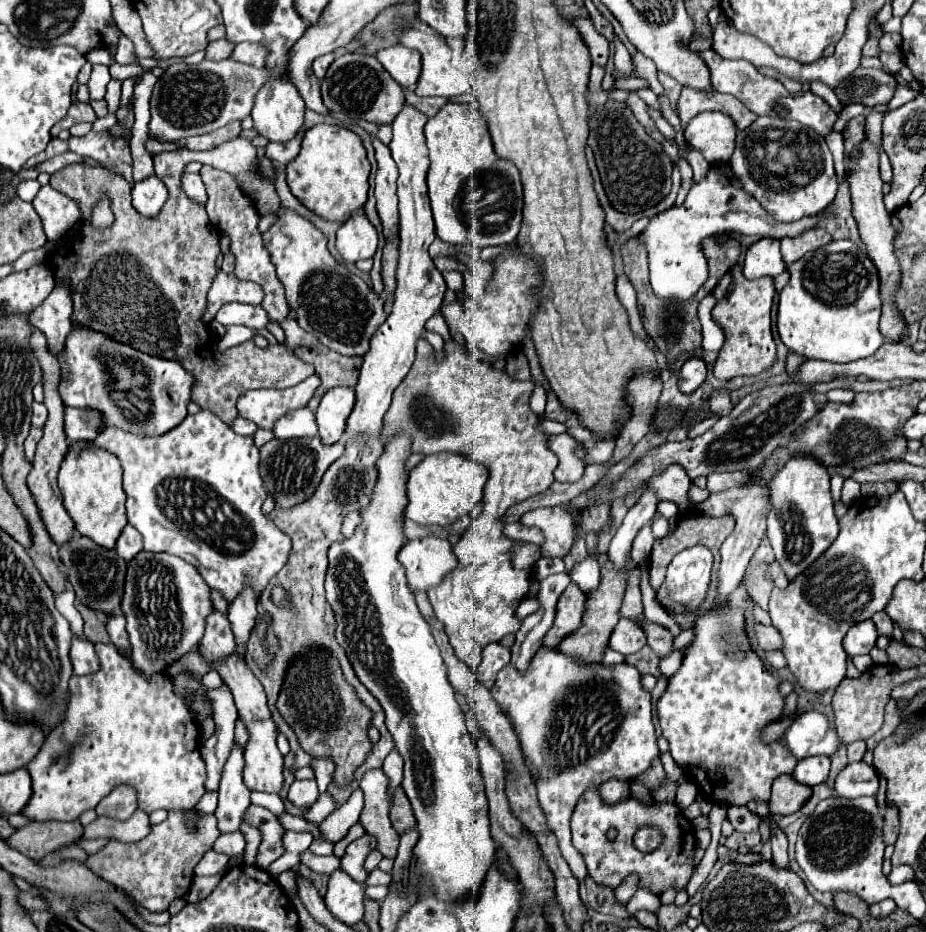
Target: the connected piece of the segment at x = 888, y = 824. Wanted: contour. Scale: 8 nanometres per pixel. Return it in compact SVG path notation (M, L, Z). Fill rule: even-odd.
M891 804L887 806L885 814L883 814L883 820L885 820L885 826L883 826L883 842L885 844L895 844L897 840L897 832L899 832L899 818L897 818L897 808Z

